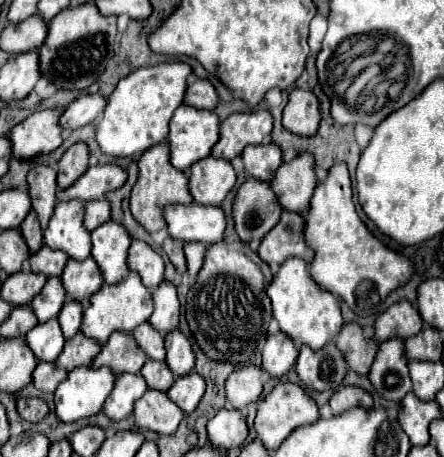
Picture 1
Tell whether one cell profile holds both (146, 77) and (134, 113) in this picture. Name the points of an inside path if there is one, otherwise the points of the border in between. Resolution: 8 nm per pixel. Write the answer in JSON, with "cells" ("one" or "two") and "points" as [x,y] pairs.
{"cells":"one","points":[[126,91]]}

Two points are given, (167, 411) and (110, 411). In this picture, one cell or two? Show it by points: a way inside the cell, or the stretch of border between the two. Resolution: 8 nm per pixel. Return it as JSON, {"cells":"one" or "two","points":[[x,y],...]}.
{"cells":"two","points":[[132,415],[134,410],[134,403],[136,403],[136,401],[140,399],[140,397],[142,397],[142,395],[144,395],[144,393],[148,389]]}

